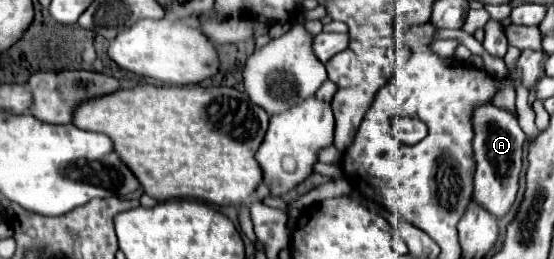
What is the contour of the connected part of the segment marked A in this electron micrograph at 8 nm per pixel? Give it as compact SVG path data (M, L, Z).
M493 104L479 106L473 114L473 130L475 130L475 140L473 140L473 152L475 152L475 190L473 190L473 200L481 208L485 208L489 214L493 214L497 220L503 218L517 196L519 190L519 174L523 168L523 142L525 134L519 128L519 122L513 114L499 110Z

